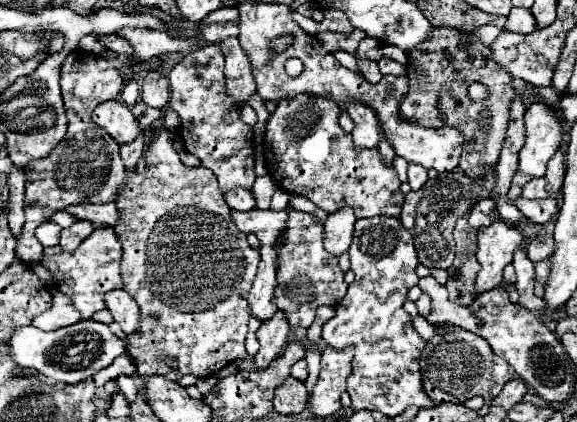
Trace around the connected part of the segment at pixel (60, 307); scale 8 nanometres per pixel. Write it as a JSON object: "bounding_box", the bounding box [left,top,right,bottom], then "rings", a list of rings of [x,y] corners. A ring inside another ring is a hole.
{"bounding_box":[31,289,81,329],"rings":[[[53,289],[53,305],[51,309],[43,311],[37,319],[33,319],[31,325],[39,327],[39,329],[59,329],[65,325],[73,325],[81,319],[79,311],[73,309],[71,301],[57,289]]]}

